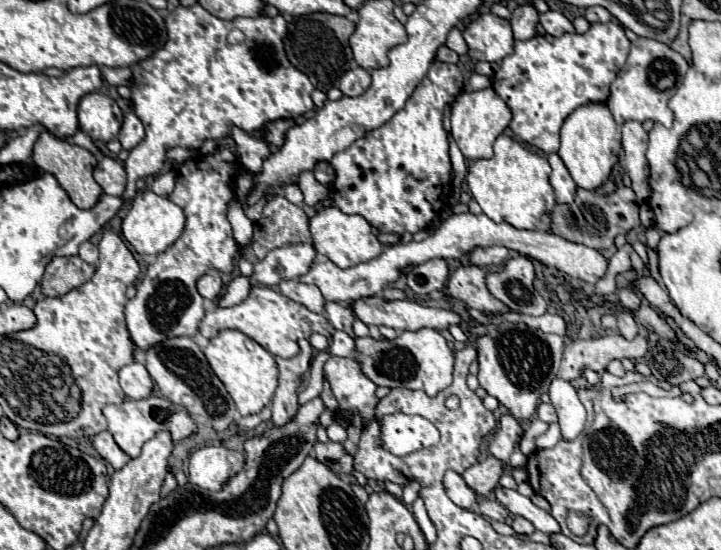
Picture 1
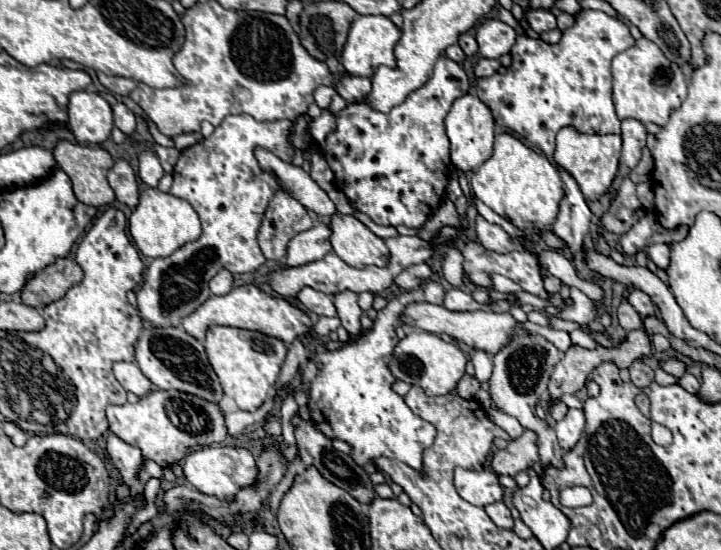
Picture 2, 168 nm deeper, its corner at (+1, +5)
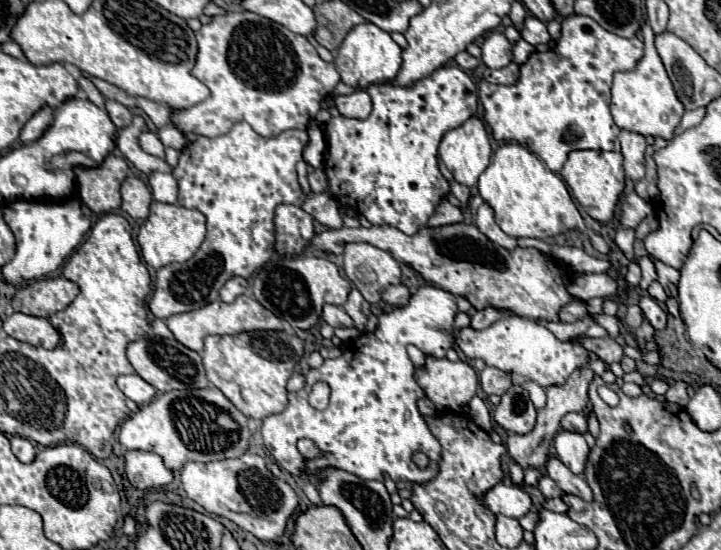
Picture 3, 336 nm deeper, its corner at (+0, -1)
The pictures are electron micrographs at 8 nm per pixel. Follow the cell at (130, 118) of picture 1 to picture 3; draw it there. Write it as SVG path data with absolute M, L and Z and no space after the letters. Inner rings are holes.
M106 100L106 110L110 114L110 120L114 122L114 126L118 130L126 128L130 122L132 122L132 114L128 112L126 106L122 106L120 102L114 102L114 100Z

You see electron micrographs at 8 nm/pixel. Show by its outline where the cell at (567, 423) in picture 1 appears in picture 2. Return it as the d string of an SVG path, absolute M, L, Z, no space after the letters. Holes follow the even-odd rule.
M571 408L567 412L567 416L561 422L555 424L555 434L557 434L559 446L563 450L571 450L579 442L579 436L581 436L583 430L585 430L585 416L583 416L583 412Z

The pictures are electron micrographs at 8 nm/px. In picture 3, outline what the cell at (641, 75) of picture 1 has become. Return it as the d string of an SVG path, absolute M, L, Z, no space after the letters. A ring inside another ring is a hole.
M648 22L642 24L641 33L643 35L644 56L638 60L634 70L614 74L612 104L610 104L612 118L614 118L618 128L638 132L642 136L672 138L672 130L678 126L678 122L684 114L684 104L676 96L672 82L664 70L664 64L656 52L654 33Z

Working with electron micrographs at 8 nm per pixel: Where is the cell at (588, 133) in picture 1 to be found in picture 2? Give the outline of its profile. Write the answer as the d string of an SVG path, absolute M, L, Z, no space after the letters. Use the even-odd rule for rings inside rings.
M563 128L557 134L557 150L553 158L557 166L567 170L575 178L587 200L597 200L601 194L609 190L611 182L615 180L619 156L621 156L621 136L589 136L577 132L575 128Z

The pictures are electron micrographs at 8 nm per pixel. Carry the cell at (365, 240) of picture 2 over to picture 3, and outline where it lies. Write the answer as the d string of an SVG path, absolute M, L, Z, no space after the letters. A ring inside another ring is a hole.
M346 244L344 274L370 304L378 304L386 286L400 282L400 264L372 244Z

